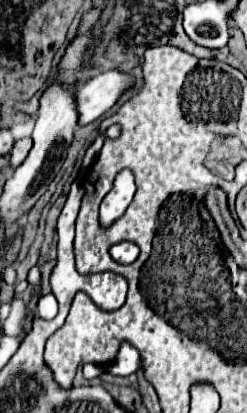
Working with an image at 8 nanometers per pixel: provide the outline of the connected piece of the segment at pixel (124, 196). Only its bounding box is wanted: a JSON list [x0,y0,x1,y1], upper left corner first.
[100,169,136,227]

